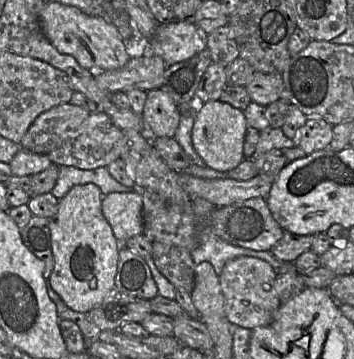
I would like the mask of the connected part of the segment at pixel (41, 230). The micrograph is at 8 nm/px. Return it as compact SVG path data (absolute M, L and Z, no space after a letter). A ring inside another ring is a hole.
M32 215L28 224L20 229L23 243L38 258L44 261L43 277L49 279L54 268L51 249L50 218Z

